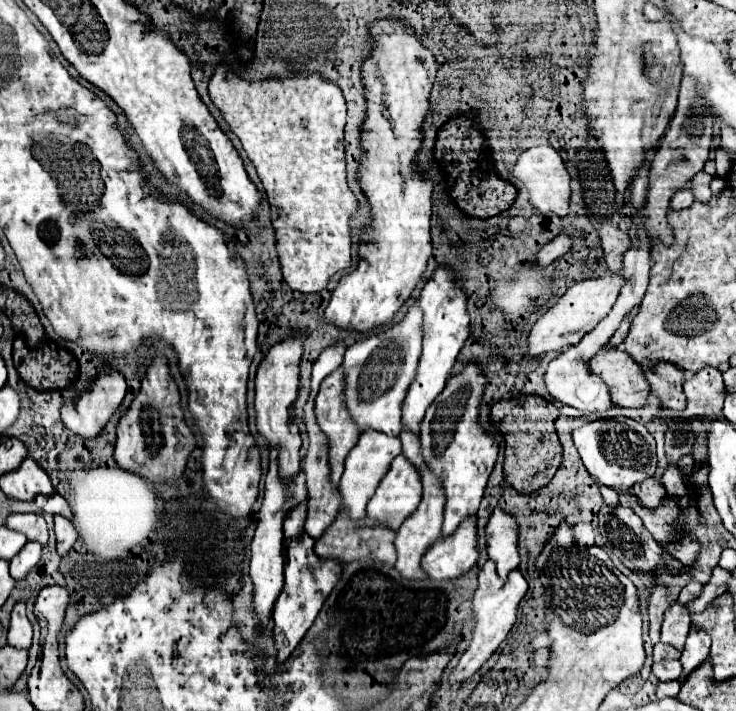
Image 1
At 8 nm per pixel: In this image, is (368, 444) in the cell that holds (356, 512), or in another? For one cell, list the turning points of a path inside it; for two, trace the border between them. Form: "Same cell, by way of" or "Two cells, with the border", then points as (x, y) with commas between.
Same cell, by way of (368, 473), (366, 455)

